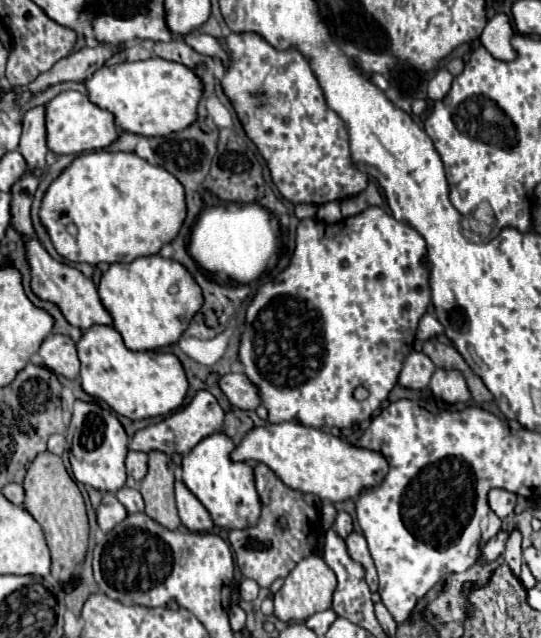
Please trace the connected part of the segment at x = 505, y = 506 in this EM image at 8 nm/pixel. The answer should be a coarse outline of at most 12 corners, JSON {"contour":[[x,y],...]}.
{"contour":[[505,489],[487,493],[489,507],[501,519],[515,509],[515,493]]}

